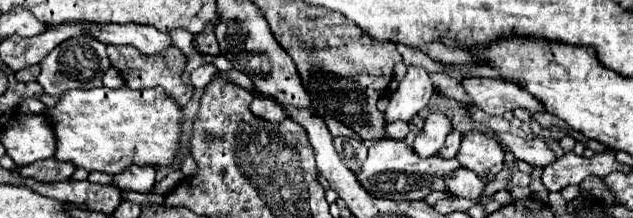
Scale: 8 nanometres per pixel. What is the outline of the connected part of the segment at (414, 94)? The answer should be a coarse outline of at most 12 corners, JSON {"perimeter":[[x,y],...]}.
{"perimeter":[[408,67],[384,113],[410,121],[434,95],[424,67]]}

